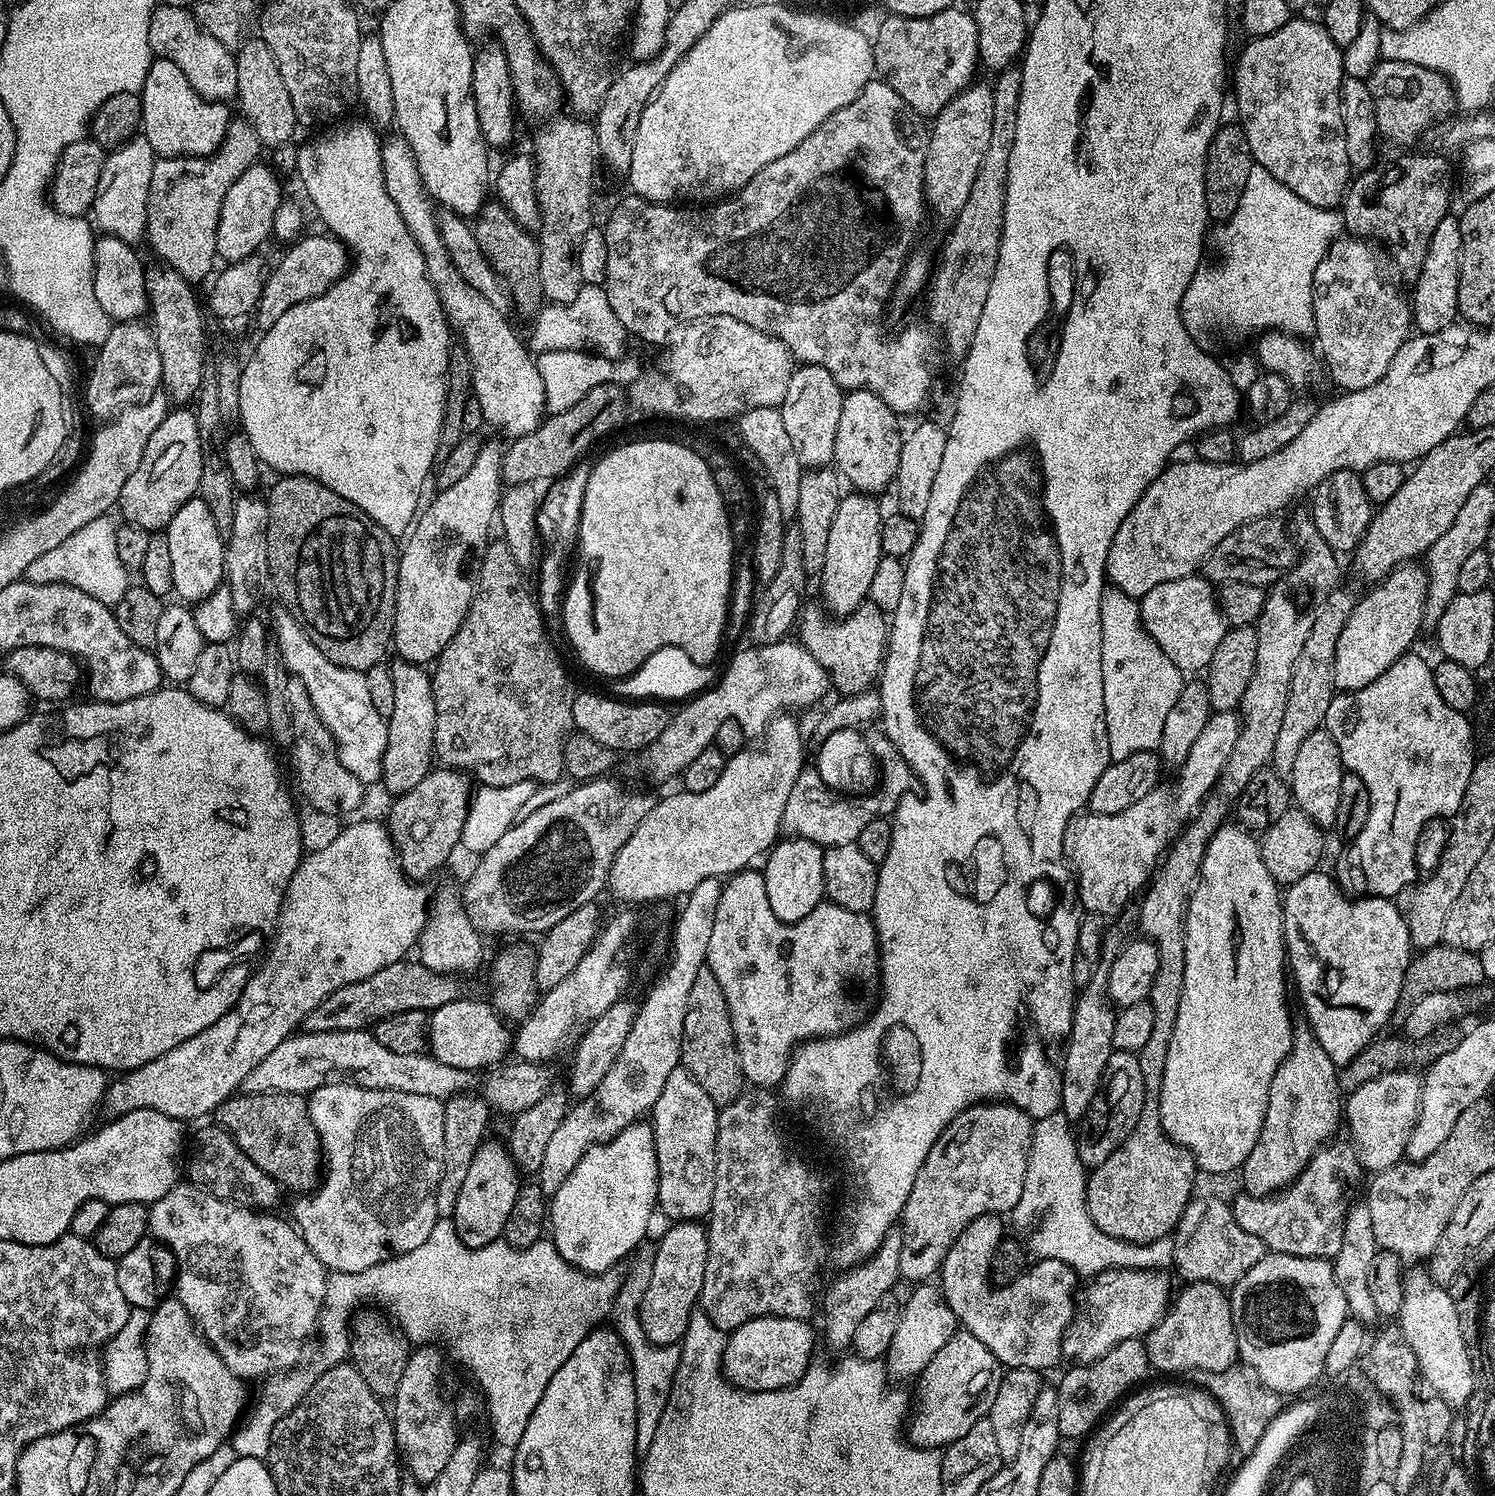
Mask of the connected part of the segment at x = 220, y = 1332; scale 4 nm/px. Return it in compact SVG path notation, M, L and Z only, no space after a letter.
M191 1182L175 1184L148 1209L149 1233L176 1256L175 1299L186 1306L200 1335L220 1355L222 1362L226 1362L235 1376L248 1382L283 1374L305 1359L304 1347L311 1336L313 1339L317 1335L328 1285L329 1273L314 1250L306 1246L287 1219L279 1220L272 1215L276 1214L212 1196Z

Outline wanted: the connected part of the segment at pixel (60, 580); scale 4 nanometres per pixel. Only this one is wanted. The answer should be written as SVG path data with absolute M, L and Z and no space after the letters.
M111 515L94 518L94 522L86 522L82 530L70 534L66 542L54 546L54 550L42 554L38 562L30 562L26 576L33 584L69 584L90 598L98 598L98 602L109 606L115 604L126 594L130 585L130 573L124 569L118 559L116 539L117 521Z

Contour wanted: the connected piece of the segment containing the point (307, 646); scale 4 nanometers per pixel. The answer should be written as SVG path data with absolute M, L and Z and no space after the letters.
M283 606L277 607L277 612L273 614L272 620L270 619L270 632L274 637L274 647L280 651L282 662L288 667L289 673L300 680L302 686L306 686L306 694L310 694L310 702L314 702L314 710L318 710L318 716L322 718L322 722L336 740L336 748L340 752L346 770L350 770L350 774L354 774L354 778L358 778L366 786L379 785L382 758L386 754L388 722L386 717L378 714L378 710L374 710L374 705L370 702L370 689L366 686L364 673L349 668L339 668L334 662L330 662L326 654L322 654L322 650L318 650L318 646L310 642L304 627Z

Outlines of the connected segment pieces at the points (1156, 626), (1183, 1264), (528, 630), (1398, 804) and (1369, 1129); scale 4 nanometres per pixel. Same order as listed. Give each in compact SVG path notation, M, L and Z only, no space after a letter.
M1197 574L1178 578L1174 582L1162 582L1139 597L1138 603L1140 623L1150 638L1158 642L1162 654L1166 654L1166 658L1170 658L1170 662L1174 662L1182 673L1203 673L1210 658L1214 658L1214 650L1218 650L1218 642L1222 642L1230 627L1220 610L1213 581Z
M1200 1196L1189 1200L1182 1218L1172 1233L1171 1267L1184 1282L1210 1282L1231 1286L1250 1270L1266 1254L1264 1243L1254 1234L1246 1234L1238 1222L1234 1222L1231 1203L1223 1204L1212 1196Z
M493 539L482 558L476 593L466 618L446 650L436 657L430 672L436 707L435 759L443 767L457 769L490 787L511 786L527 780L540 786L554 783L565 775L564 747L574 731L572 707L577 689L572 688L563 662L556 657L544 633L546 621L523 575L503 539Z
M1405 654L1398 658L1398 662L1394 662L1386 674L1374 678L1370 686L1355 693L1352 725L1345 732L1343 695L1333 695L1323 723L1334 742L1338 742L1338 754L1345 769L1358 774L1358 778L1366 782L1366 790L1370 794L1370 818L1366 818L1366 826L1362 826L1360 833L1347 845L1344 856L1337 858L1334 871L1336 883L1345 892L1357 897L1396 898L1403 888L1411 889L1417 883L1412 876L1412 840L1428 816L1437 816L1440 812L1446 813L1449 818L1456 815L1462 806L1472 767L1478 759L1469 717L1442 702L1442 694L1438 694L1438 686L1434 686L1432 664L1412 655Z
M1412 1070L1384 1072L1380 1077L1363 1083L1343 1101L1342 1116L1346 1128L1348 1124L1360 1163L1367 1171L1369 1168L1369 1173L1381 1172L1405 1159L1408 1139L1420 1113L1422 1080L1414 1073Z

